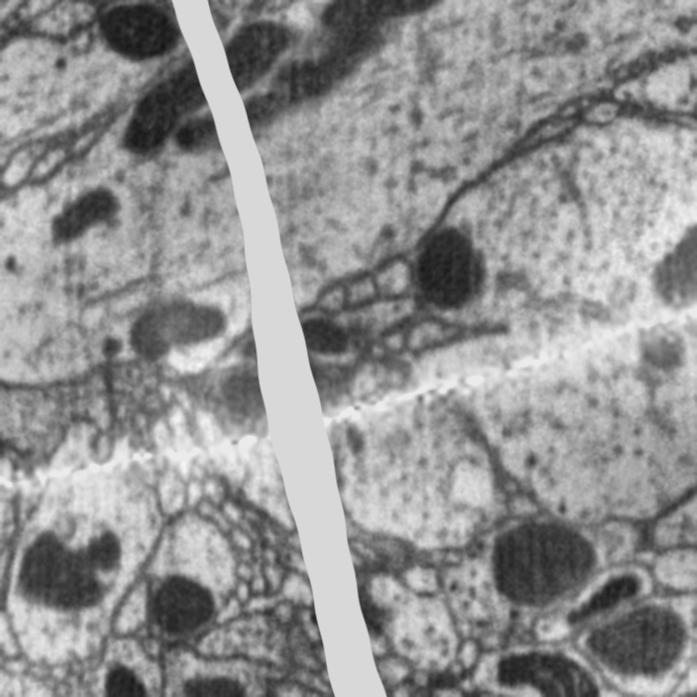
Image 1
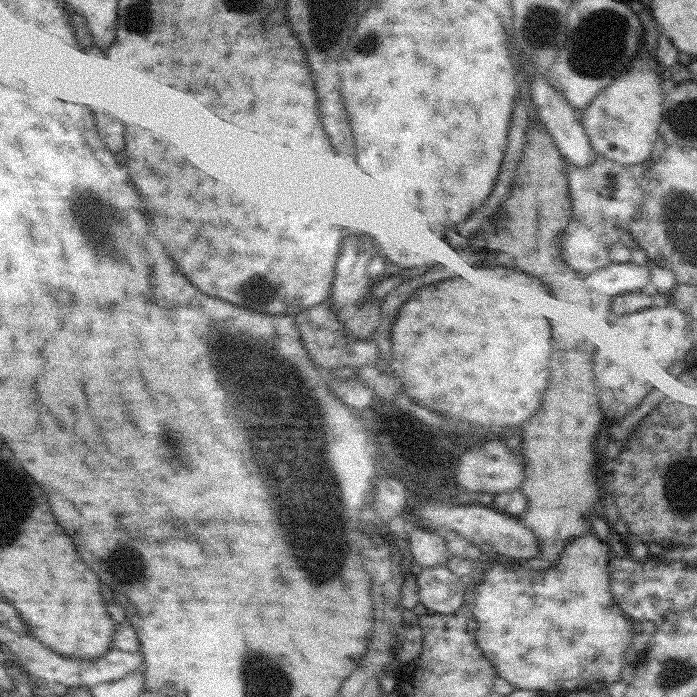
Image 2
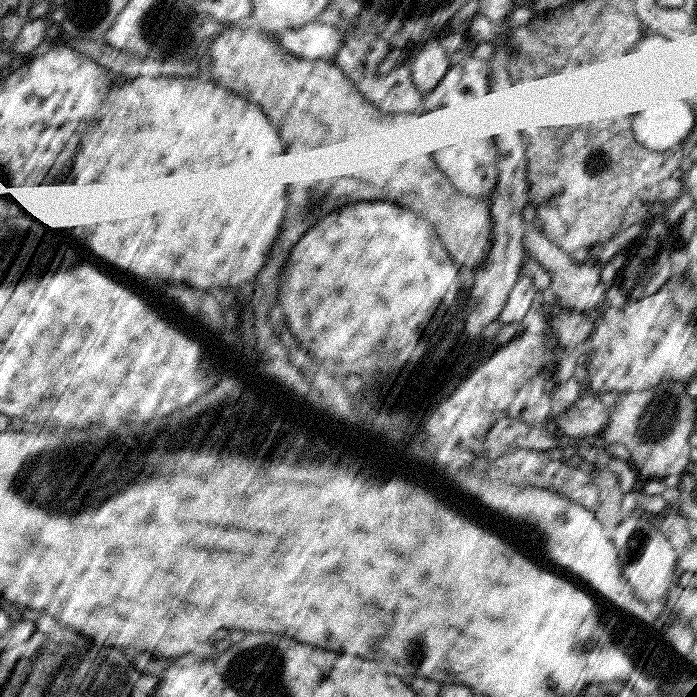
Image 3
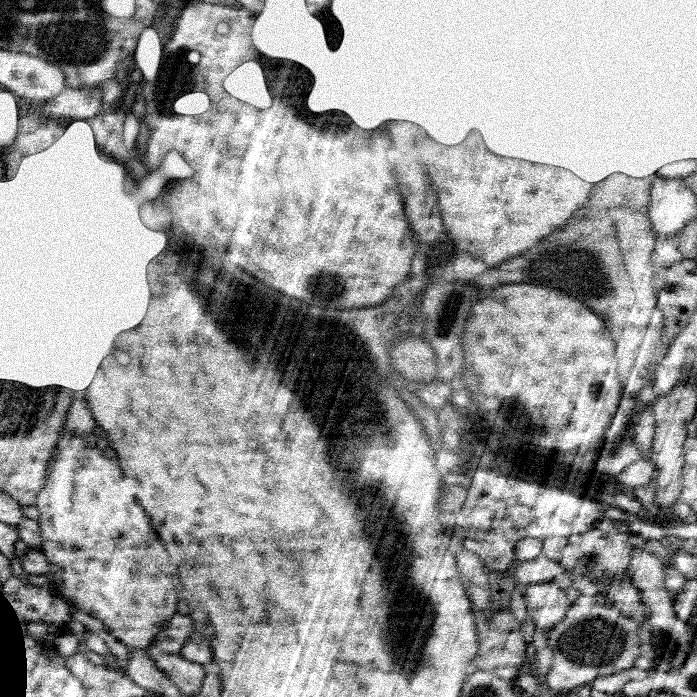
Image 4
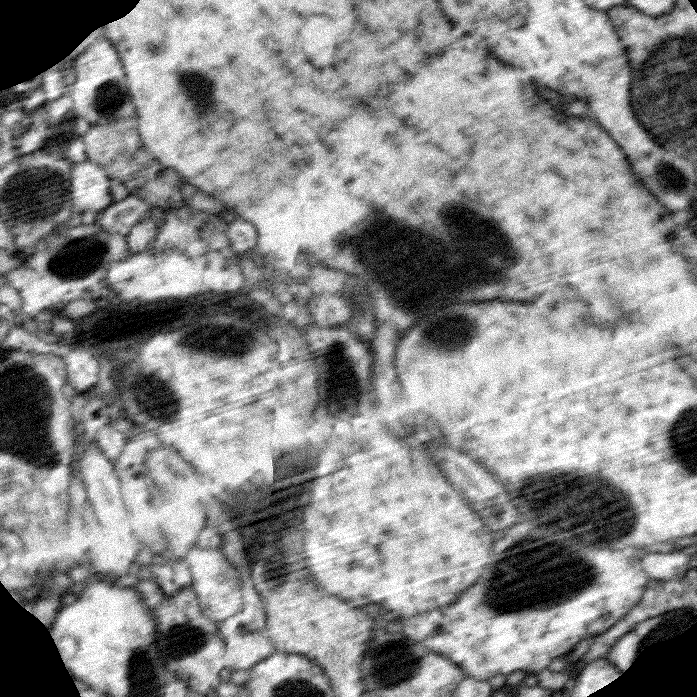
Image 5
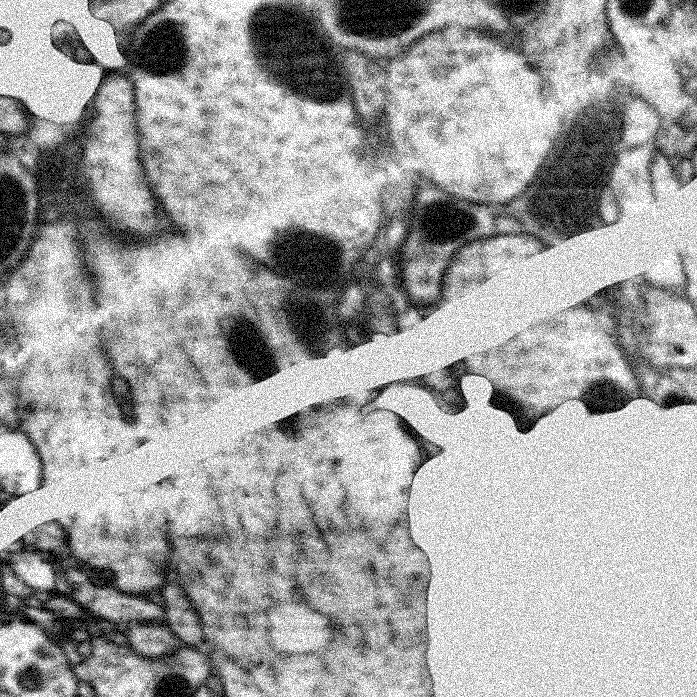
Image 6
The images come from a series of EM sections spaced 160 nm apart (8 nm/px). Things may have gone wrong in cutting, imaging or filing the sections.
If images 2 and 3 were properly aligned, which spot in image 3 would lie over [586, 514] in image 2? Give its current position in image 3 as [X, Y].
[557, 266]

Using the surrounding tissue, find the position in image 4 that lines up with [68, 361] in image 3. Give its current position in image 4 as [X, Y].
[233, 172]

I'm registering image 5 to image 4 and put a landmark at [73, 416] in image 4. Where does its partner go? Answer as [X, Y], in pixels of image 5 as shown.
[610, 100]

